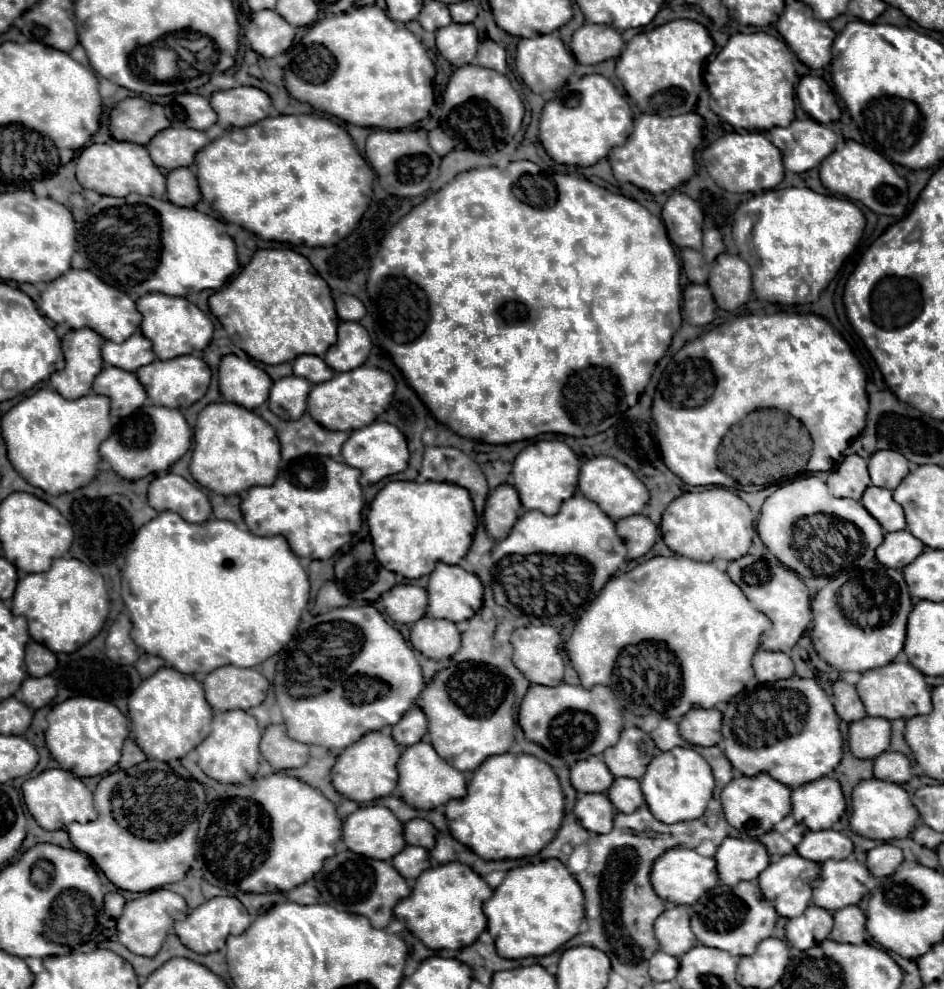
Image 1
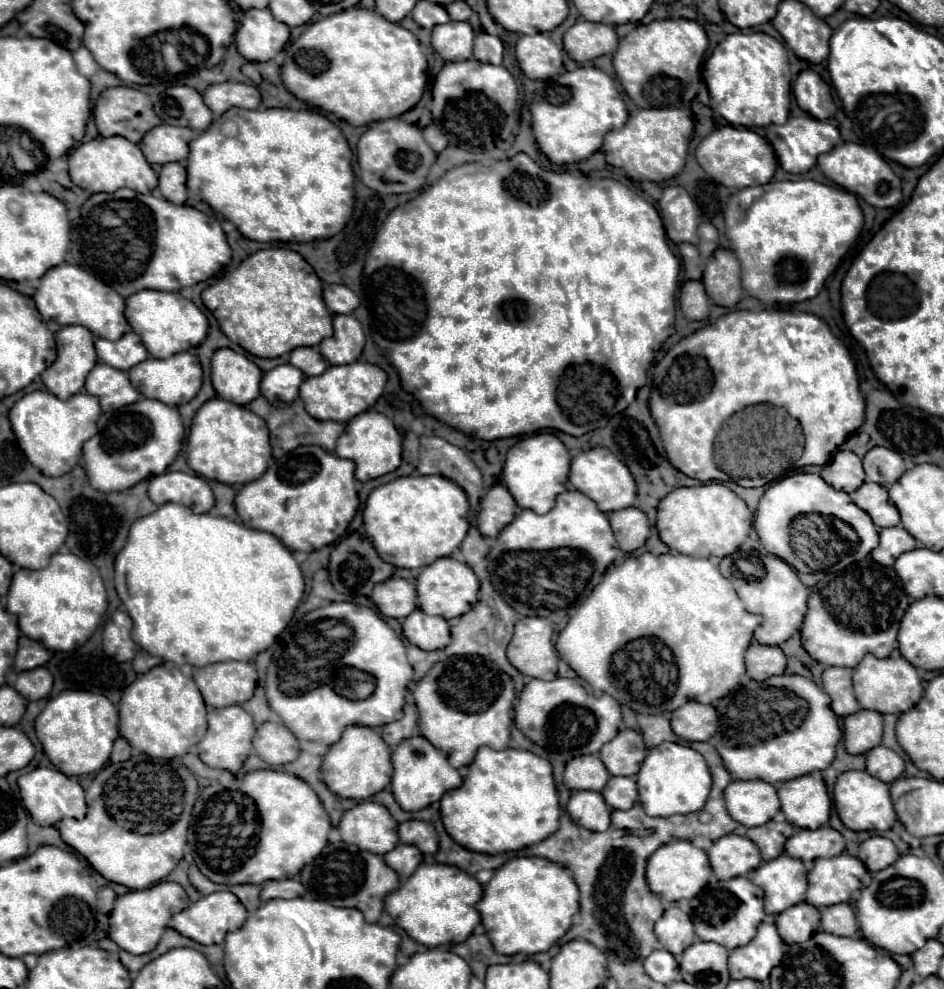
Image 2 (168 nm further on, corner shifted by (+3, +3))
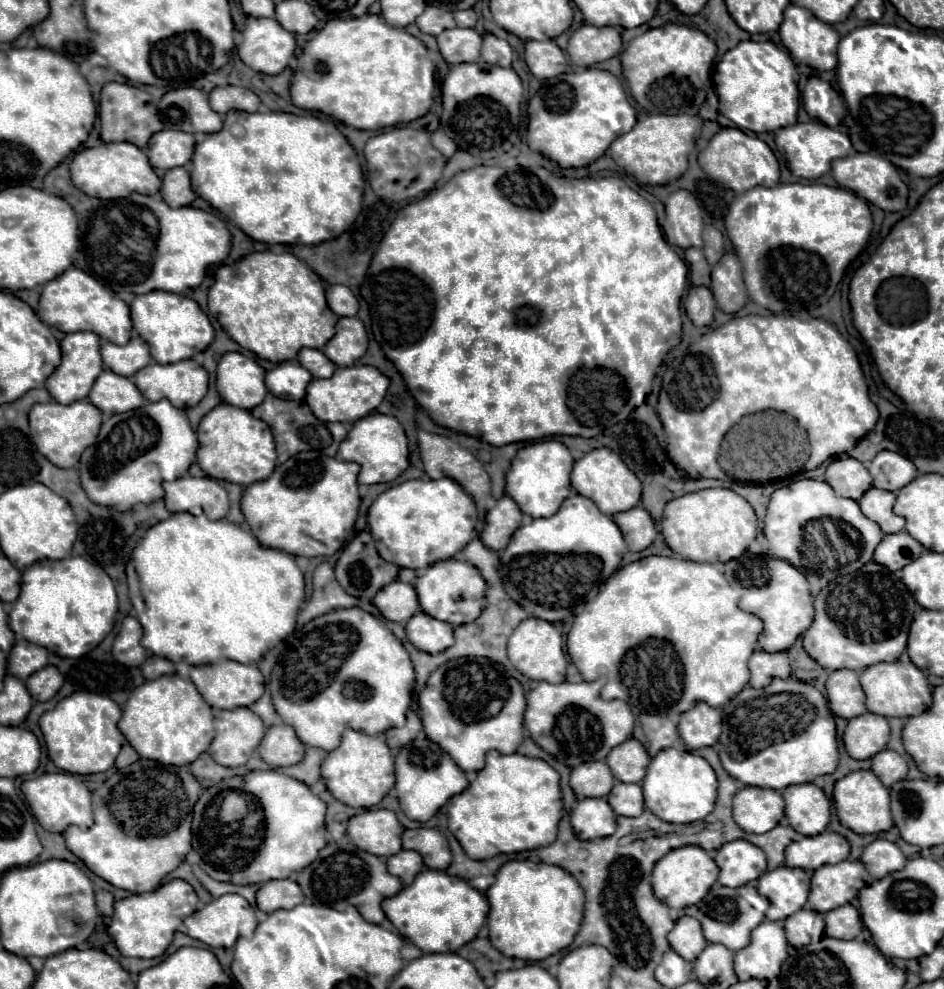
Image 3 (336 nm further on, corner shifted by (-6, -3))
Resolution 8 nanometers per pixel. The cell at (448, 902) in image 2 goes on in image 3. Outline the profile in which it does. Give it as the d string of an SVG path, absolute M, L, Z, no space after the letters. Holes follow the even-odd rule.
M424 869L418 873L416 881L396 893L396 897L386 897L382 909L398 933L412 941L422 953L448 953L458 951L478 935L490 907L486 897L466 881L446 871Z

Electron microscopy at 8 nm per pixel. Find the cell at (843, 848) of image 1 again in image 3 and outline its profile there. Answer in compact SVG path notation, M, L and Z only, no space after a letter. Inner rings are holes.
M824 831L820 835L804 837L788 845L786 865L792 865L792 869L798 867L804 871L814 871L828 863L840 863L848 859L848 855L850 855L848 841L834 831Z

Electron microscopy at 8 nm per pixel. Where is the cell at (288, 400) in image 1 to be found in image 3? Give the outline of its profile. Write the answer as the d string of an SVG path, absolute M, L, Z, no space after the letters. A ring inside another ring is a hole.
M286 361L266 373L266 387L276 397L302 399L310 379L312 379L312 375L300 363Z

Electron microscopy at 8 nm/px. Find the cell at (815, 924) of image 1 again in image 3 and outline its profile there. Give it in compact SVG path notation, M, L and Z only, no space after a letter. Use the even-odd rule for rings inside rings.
M800 909L784 921L784 929L792 947L804 947L824 937L824 917L812 909Z

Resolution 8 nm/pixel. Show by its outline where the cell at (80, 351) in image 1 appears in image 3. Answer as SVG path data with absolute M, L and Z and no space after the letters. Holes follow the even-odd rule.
M78 331L78 333L68 333L62 343L62 363L56 367L56 371L46 379L46 389L50 391L50 395L62 403L68 405L72 401L80 401L86 399L96 377L102 371L102 359L100 359L100 337L96 333L90 331Z

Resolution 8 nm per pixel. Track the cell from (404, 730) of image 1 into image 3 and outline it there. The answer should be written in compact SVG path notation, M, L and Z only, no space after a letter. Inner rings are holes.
M410 709L406 713L406 725L400 727L400 729L388 729L386 731L386 743L390 749L400 749L404 747L406 743L410 743L418 733L422 731L422 723L420 723L420 717Z

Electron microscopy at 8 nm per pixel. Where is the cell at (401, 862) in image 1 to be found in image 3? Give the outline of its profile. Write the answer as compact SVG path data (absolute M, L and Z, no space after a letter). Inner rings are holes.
M400 851L392 857L388 857L386 865L388 865L388 873L400 877L404 885L410 885L414 881L416 873L422 871L424 861L416 851Z

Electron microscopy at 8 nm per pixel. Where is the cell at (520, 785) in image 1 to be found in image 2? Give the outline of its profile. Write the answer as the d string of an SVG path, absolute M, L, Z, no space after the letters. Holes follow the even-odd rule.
M481 747L477 751L475 761L469 765L469 773L463 785L443 795L441 819L453 841L463 845L465 849L489 853L489 855L503 851L517 851L547 839L559 829L559 797L551 773L551 763L547 759L537 757L531 751L521 751L521 749L495 751L491 747Z

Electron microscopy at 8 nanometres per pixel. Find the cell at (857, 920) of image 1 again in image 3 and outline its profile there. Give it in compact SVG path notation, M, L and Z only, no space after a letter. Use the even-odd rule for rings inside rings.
M848 903L842 905L840 909L832 909L832 913L824 915L826 921L826 935L836 937L836 939L854 939L862 931L862 921L860 913ZM828 919L830 919L830 929L828 929Z

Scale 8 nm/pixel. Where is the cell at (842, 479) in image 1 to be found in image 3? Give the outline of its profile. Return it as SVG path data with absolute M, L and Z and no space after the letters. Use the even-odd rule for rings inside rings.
M852 457L834 459L826 467L824 481L836 491L838 497L848 497L854 501L872 487L872 475L860 461Z

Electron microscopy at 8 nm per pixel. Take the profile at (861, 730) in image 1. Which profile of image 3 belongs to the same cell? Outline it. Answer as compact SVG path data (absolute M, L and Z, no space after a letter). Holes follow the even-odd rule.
M862 713L860 717L852 717L848 721L844 731L844 747L854 759L870 759L886 747L888 735L890 727L886 717Z

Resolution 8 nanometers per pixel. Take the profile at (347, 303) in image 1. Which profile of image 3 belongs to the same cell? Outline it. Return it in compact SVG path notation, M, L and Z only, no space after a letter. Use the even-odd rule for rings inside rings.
M328 285L326 301L338 317L352 317L358 313L358 301L346 285Z

